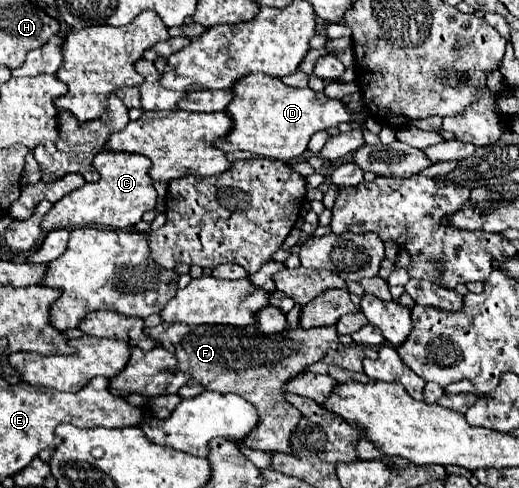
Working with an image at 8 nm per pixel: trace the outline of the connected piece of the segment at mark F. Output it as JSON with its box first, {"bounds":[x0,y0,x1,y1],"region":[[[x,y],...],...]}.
{"bounds":[175,325,339,453],"region":[[[199,325],[193,327],[191,335],[177,345],[175,357],[179,359],[177,371],[189,373],[195,381],[205,385],[205,389],[241,395],[257,407],[261,423],[243,439],[249,449],[287,453],[291,451],[291,435],[303,417],[299,415],[297,407],[287,403],[283,387],[295,375],[307,371],[307,365],[321,361],[331,347],[339,347],[339,335],[333,325],[311,329],[297,327],[277,335],[267,335],[255,325]]]}

